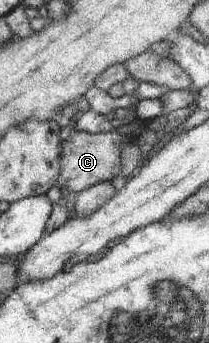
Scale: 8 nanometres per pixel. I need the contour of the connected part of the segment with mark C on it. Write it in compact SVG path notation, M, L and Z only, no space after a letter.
M138 124L132 129L115 129L112 132L89 134L89 132L73 129L71 125L64 133L61 166L56 186L79 193L95 184L112 182L122 172L121 148L123 148L123 140L131 133L131 130L137 133L140 129Z

